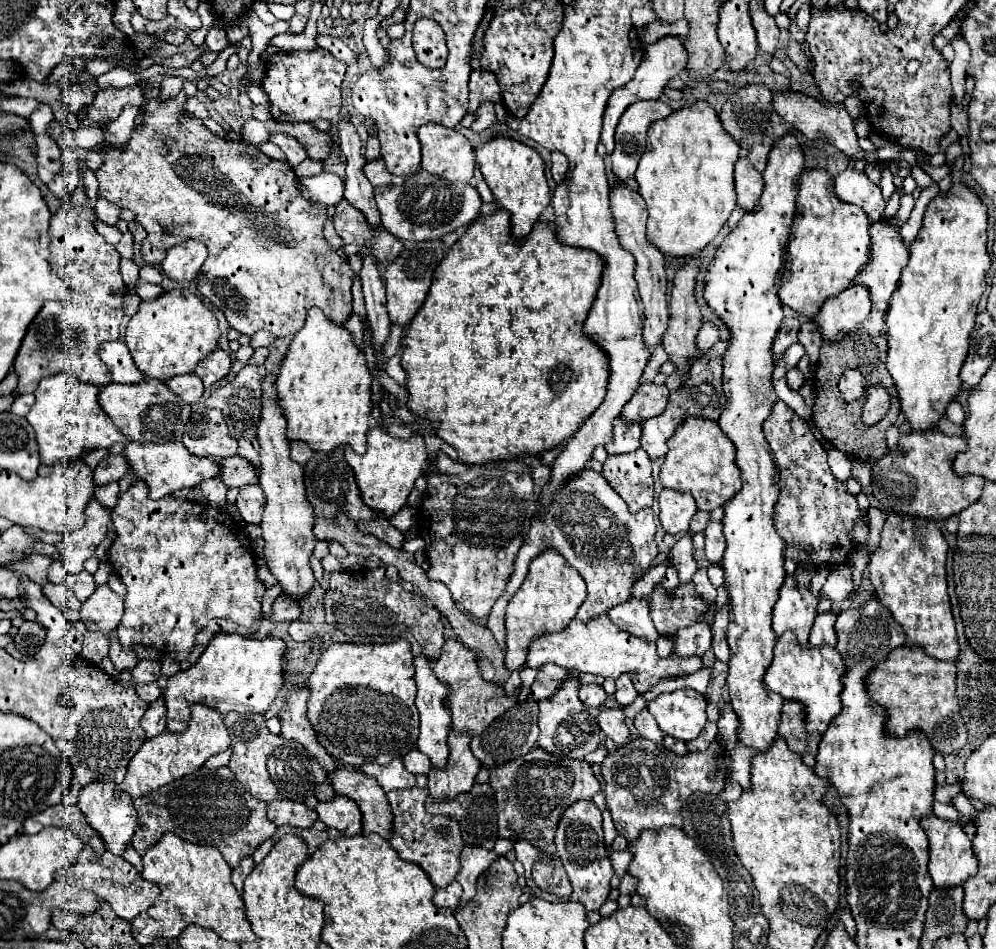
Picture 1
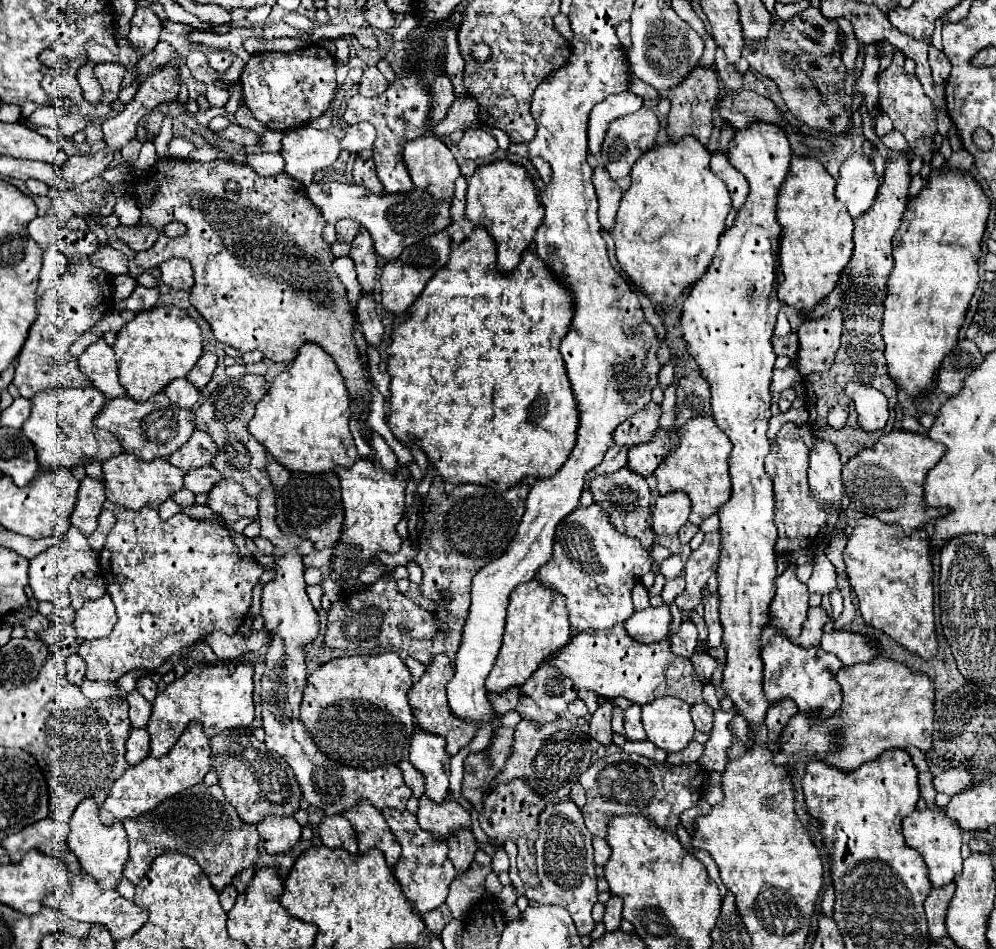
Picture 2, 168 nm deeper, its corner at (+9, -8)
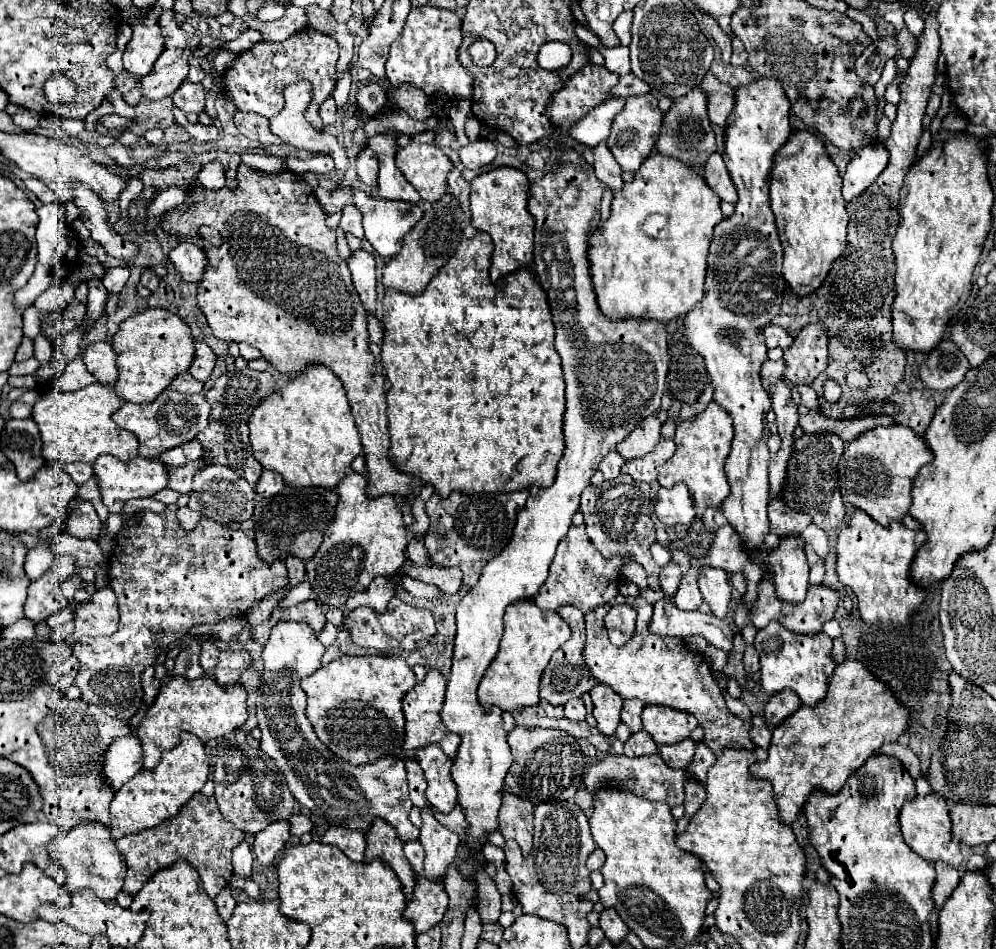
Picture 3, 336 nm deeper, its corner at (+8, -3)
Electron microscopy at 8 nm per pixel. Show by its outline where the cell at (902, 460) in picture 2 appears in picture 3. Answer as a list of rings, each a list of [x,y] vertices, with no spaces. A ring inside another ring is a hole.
[[[893,424],[887,428],[873,428],[863,432],[859,438],[847,444],[841,462],[839,462],[839,488],[843,494],[843,500],[853,504],[855,508],[867,512],[875,522],[881,526],[889,526],[891,522],[901,522],[903,516],[909,512],[911,506],[911,490],[913,490],[913,480],[917,472],[933,460],[933,450],[927,446],[925,438],[917,436],[911,428]]]

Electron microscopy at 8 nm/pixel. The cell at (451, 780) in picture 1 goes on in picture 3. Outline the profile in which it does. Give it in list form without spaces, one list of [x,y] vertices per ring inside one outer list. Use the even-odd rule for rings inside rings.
[[[429,804],[421,810],[421,818],[423,826],[419,840],[425,848],[425,874],[429,878],[443,878],[447,866],[453,864],[457,858],[455,852],[461,840],[455,832],[437,822],[437,818],[433,816],[433,808]]]

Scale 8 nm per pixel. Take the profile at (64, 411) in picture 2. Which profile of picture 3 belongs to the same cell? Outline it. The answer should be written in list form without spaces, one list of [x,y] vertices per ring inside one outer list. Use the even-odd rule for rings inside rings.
[[[89,384],[75,392],[63,392],[53,388],[45,392],[39,402],[33,406],[33,422],[37,424],[43,440],[43,456],[59,462],[85,462],[95,464],[97,456],[111,454],[123,462],[129,462],[137,456],[137,438],[135,434],[117,428],[111,420],[111,414],[121,406],[119,396],[101,384]]]

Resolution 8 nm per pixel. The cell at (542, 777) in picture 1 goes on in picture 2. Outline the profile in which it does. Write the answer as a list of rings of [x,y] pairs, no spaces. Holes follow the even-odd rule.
[[[514,779],[508,785],[500,785],[494,791],[490,791],[484,799],[484,811],[480,815],[480,825],[484,833],[498,841],[504,843],[506,839],[512,839],[518,845],[518,871],[520,879],[528,887],[536,887],[538,875],[536,875],[536,851],[534,851],[534,841],[538,837],[538,817],[542,809],[546,807],[544,799],[524,783],[526,779]]]

